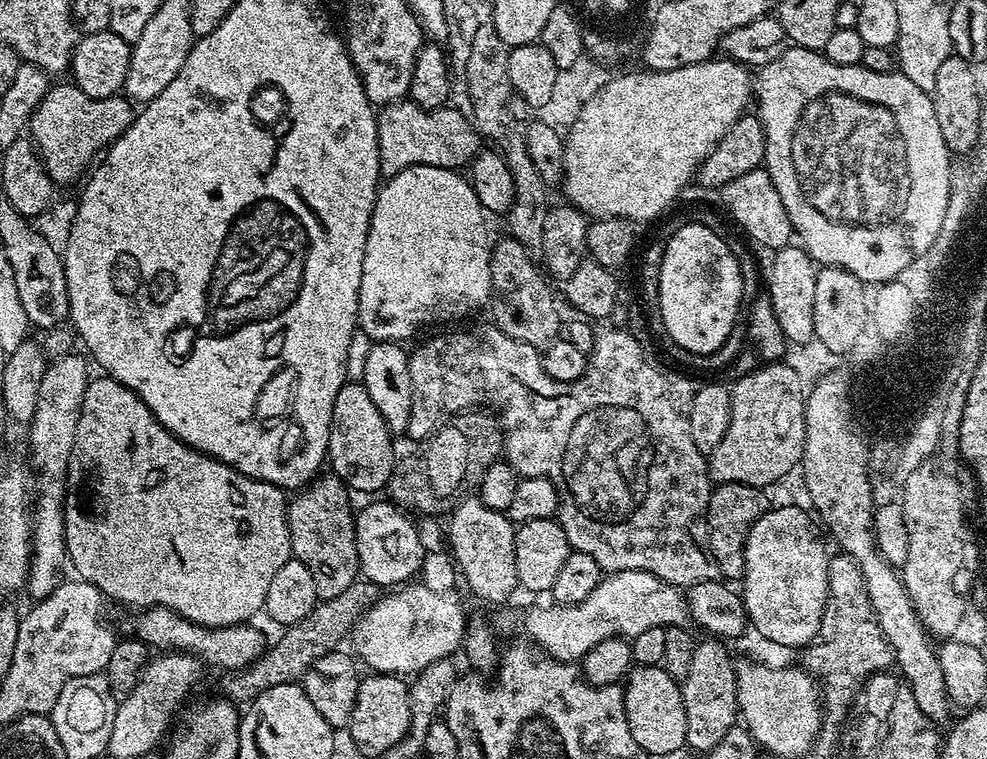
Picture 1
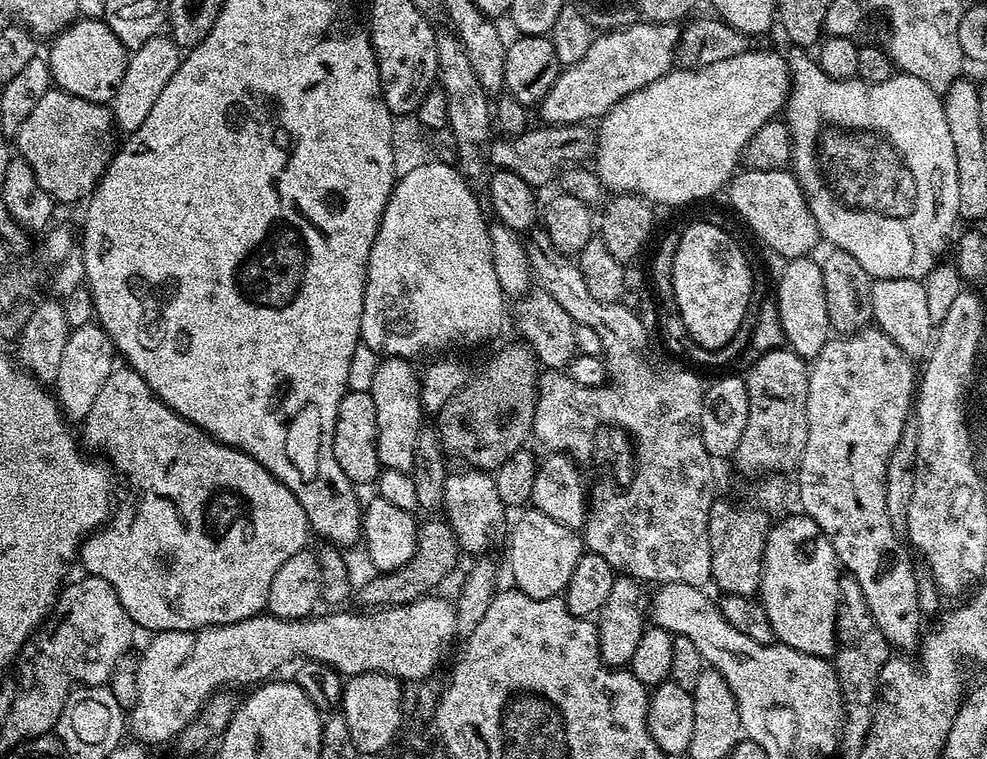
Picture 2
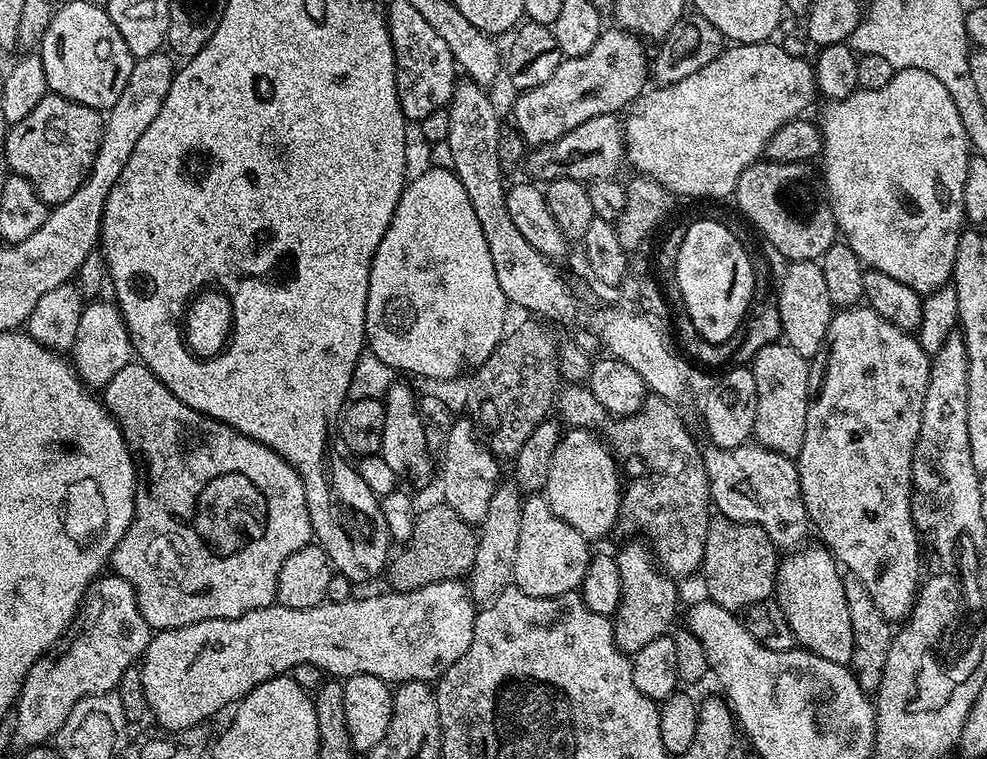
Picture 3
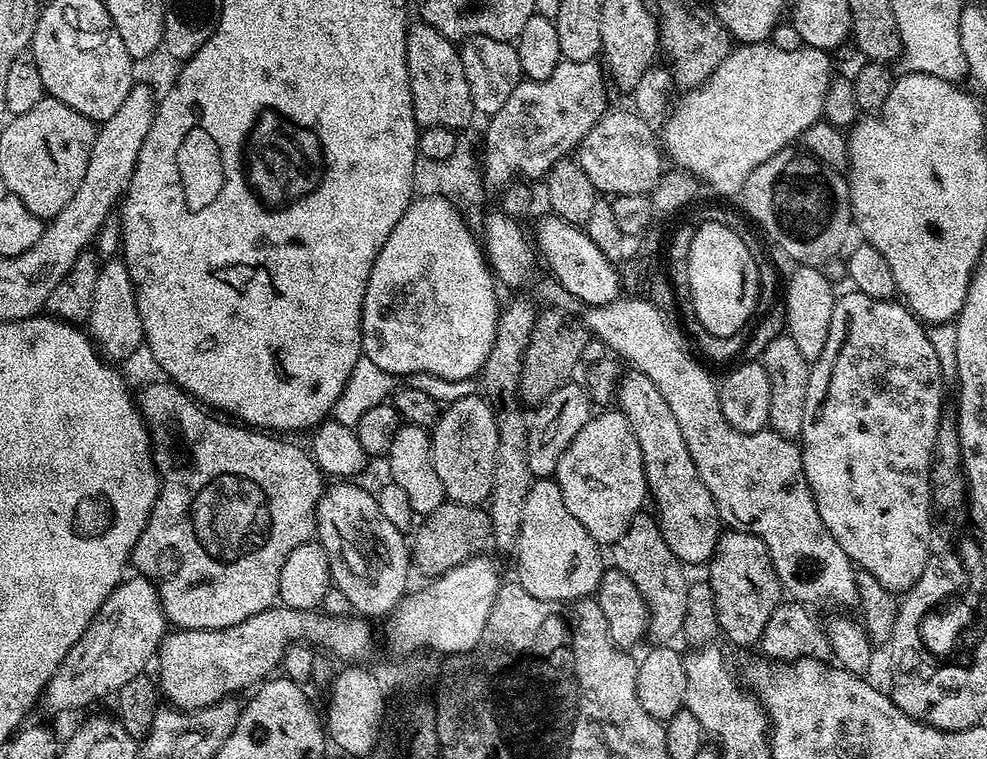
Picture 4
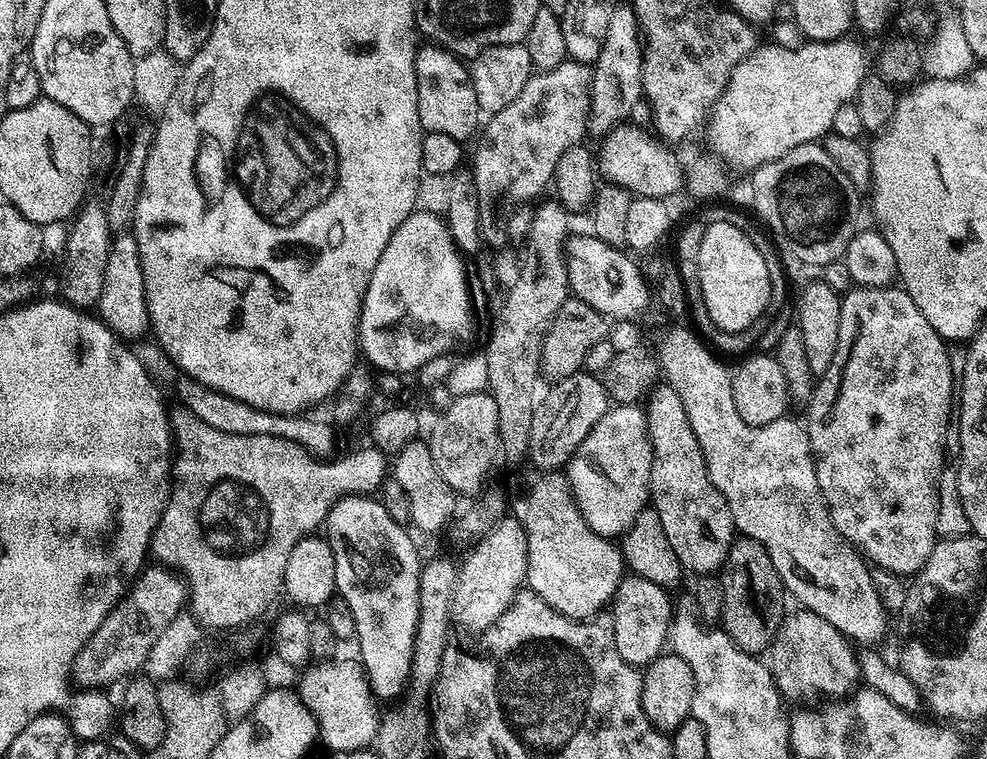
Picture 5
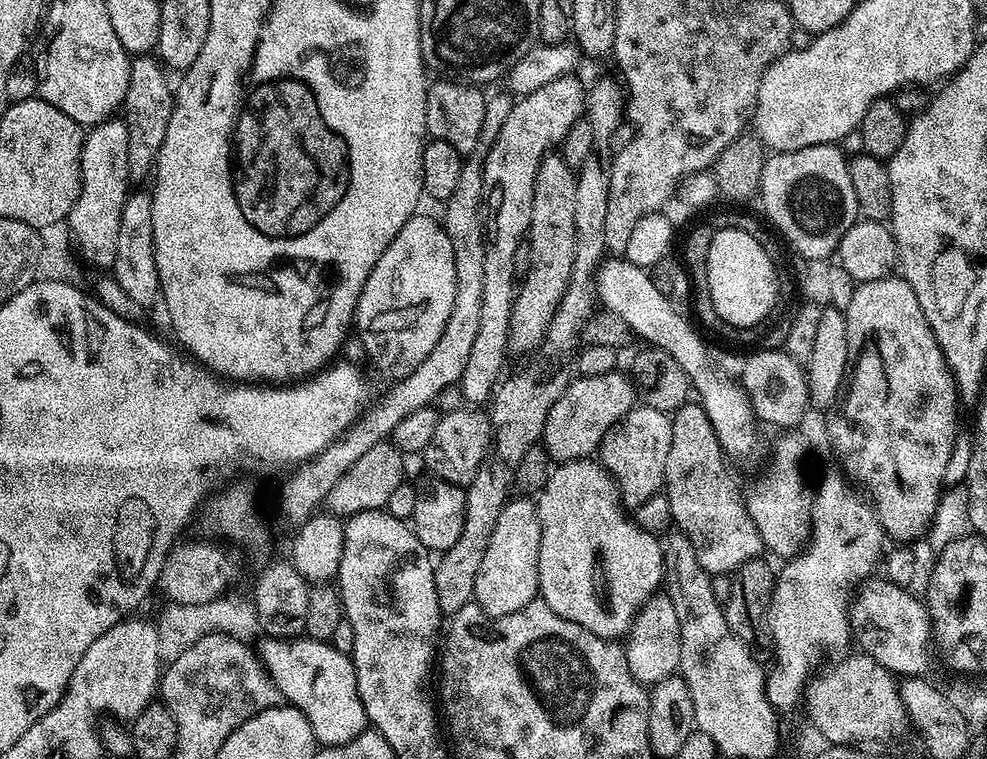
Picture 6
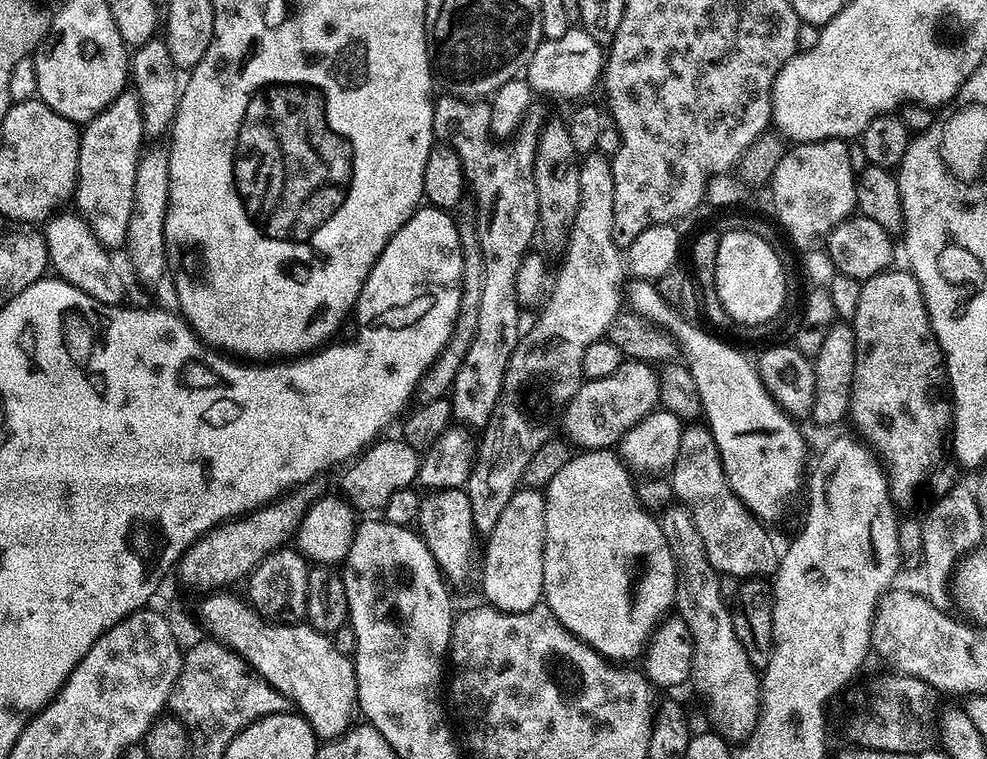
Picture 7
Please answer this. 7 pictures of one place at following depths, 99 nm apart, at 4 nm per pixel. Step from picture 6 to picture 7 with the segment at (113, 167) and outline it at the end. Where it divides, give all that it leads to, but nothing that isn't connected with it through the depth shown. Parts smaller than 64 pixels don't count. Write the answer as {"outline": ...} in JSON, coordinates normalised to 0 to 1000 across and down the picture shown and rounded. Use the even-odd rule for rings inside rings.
{"outline":[[[134,119],[123,121],[111,140],[84,165],[81,177],[75,269],[94,308],[110,329],[125,328],[130,314],[132,287],[138,278],[136,245],[146,184],[144,140]]]}

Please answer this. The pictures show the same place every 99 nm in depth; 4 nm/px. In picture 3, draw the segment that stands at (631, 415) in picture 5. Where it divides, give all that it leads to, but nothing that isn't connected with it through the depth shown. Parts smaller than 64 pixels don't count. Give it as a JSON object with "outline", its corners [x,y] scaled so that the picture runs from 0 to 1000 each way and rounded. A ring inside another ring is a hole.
{"outline":[[[583,561],[570,570],[565,588],[561,588],[549,652],[569,688],[582,693],[598,714],[604,714],[623,693],[624,684],[629,684],[630,636],[621,592],[600,574],[603,573],[597,565]]]}

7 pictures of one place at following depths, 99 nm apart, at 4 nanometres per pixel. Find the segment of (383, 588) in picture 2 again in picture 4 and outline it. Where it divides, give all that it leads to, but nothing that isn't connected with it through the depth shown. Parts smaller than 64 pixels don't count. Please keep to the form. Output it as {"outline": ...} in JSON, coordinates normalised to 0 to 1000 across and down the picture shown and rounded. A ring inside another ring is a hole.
{"outline":[[[451,660],[433,680],[426,696],[420,697],[420,706],[415,717],[415,738],[434,762],[447,759],[452,751],[467,744],[478,733],[485,731],[495,715],[497,708],[497,685],[491,671],[481,665],[464,664]]]}

